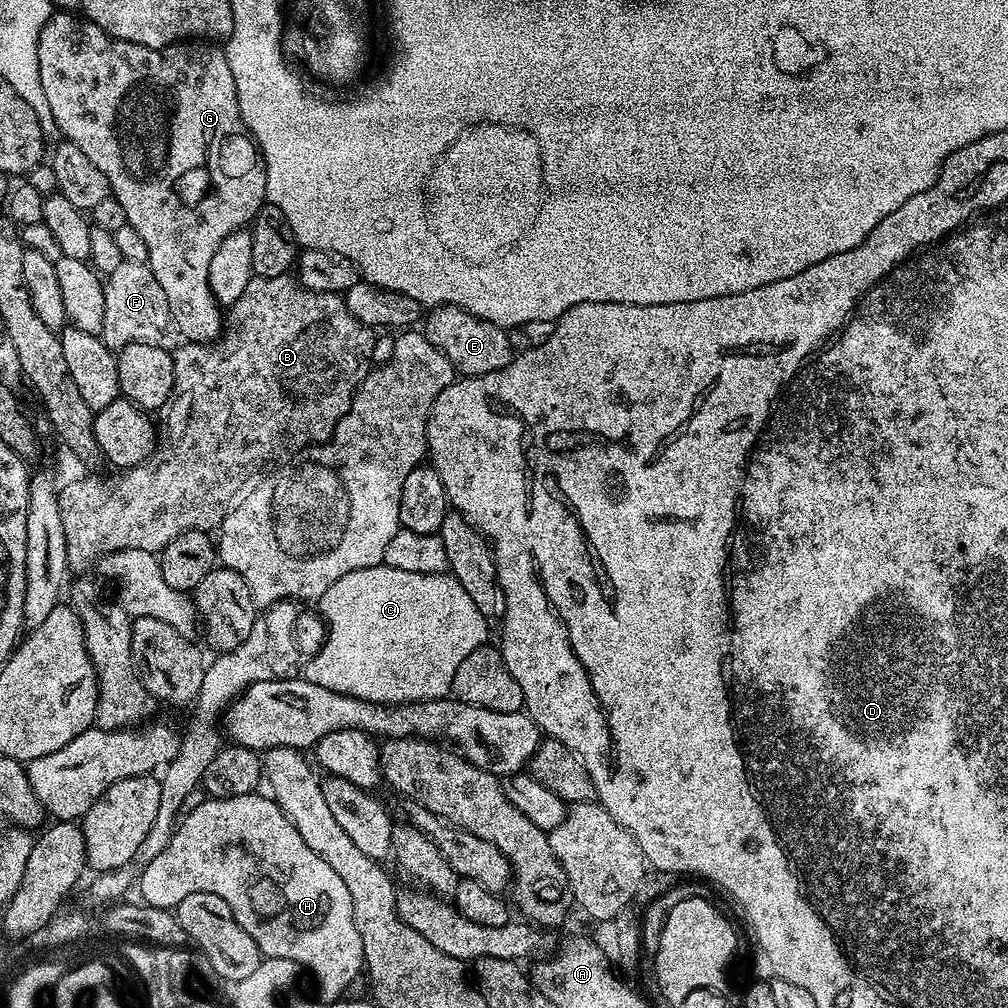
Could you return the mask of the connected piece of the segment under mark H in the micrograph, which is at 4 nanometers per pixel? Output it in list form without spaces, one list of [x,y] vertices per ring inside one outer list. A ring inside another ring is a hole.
[[[260,795],[218,798],[217,800],[204,798],[201,804],[194,805],[190,810],[188,808],[179,817],[175,828],[172,829],[172,838],[166,844],[166,848],[152,861],[143,865],[144,873],[140,872],[138,876],[139,899],[150,907],[175,910],[182,902],[182,898],[186,898],[186,894],[202,894],[203,892],[218,894],[218,898],[222,898],[222,902],[226,902],[226,906],[230,906],[238,926],[242,926],[242,930],[246,930],[246,934],[250,934],[250,938],[254,938],[254,942],[258,942],[261,957],[286,958],[295,962],[301,969],[308,968],[309,974],[316,979],[316,988],[320,991],[321,996],[319,999],[335,1002],[347,993],[350,982],[354,982],[354,978],[361,975],[364,968],[362,938],[358,938],[358,926],[354,926],[354,906],[350,902],[350,890],[346,890],[346,882],[342,882],[342,878],[338,878],[338,874],[334,874],[334,870],[330,870],[330,865],[322,862],[322,858],[318,858],[318,854],[314,854],[314,850],[310,850],[310,846],[306,846],[306,842],[302,842],[302,834],[298,834],[298,830],[288,821],[286,814],[276,805],[276,801],[267,795],[264,795],[265,797]]]

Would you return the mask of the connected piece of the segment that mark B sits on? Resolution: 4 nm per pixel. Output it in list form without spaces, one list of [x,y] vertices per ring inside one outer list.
[[[285,274],[283,276],[253,276],[250,282],[246,282],[246,290],[242,290],[241,296],[238,297],[238,302],[234,302],[230,305],[230,312],[232,312],[232,317],[227,317],[226,328],[227,331],[223,333],[221,339],[210,343],[210,344],[194,344],[191,342],[181,343],[180,347],[172,352],[172,361],[174,362],[174,386],[172,387],[172,398],[168,401],[166,405],[166,411],[163,413],[164,425],[161,423],[158,428],[158,439],[156,441],[156,447],[151,449],[147,453],[148,456],[141,459],[133,468],[121,471],[120,476],[117,480],[99,480],[96,476],[88,476],[85,480],[72,480],[68,485],[61,487],[58,491],[58,511],[62,514],[62,530],[66,530],[66,554],[68,555],[68,567],[73,573],[84,574],[84,571],[88,568],[88,563],[99,561],[101,556],[108,556],[112,552],[117,552],[118,550],[146,550],[153,554],[159,553],[162,549],[168,545],[171,540],[178,538],[178,534],[182,534],[186,530],[198,530],[199,532],[208,532],[209,530],[219,529],[220,523],[224,520],[224,515],[227,514],[230,505],[233,503],[234,497],[241,491],[240,483],[247,478],[248,472],[252,472],[268,455],[271,454],[275,448],[296,448],[299,449],[301,446],[315,446],[318,444],[324,444],[327,440],[332,439],[334,430],[336,429],[336,424],[339,420],[348,413],[350,406],[352,405],[352,399],[356,397],[356,391],[360,389],[360,384],[366,379],[370,371],[370,358],[372,351],[374,350],[375,340],[377,338],[377,333],[371,328],[365,328],[363,324],[358,322],[358,318],[354,318],[348,312],[348,307],[344,301],[343,295],[337,293],[322,293],[322,292],[312,292],[310,289],[306,289],[297,282],[291,275]]]

